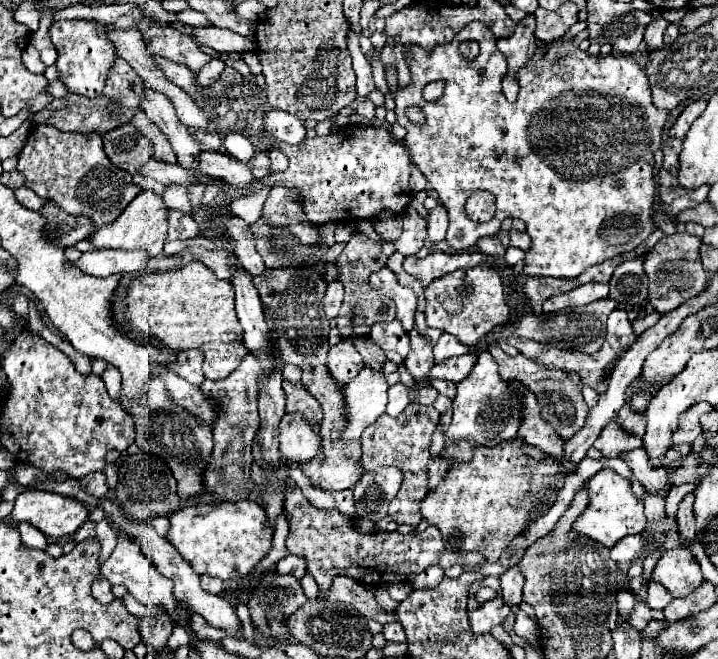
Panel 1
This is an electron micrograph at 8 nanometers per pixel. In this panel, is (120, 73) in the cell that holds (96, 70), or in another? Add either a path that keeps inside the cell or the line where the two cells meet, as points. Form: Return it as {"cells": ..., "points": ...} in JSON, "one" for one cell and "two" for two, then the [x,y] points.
{"cells":"two","points":[[70,93],[92,99],[98,96],[105,87],[109,68],[118,57]]}

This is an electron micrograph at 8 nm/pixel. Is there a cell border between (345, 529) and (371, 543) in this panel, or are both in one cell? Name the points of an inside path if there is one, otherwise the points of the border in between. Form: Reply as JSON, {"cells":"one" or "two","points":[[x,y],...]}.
{"cells":"one","points":[[357,538]]}

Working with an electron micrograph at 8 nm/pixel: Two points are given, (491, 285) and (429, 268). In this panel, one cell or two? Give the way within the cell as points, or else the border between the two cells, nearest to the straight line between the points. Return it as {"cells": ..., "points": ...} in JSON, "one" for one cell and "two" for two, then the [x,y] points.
{"cells":"two","points":[[424,287],[429,286],[433,280],[445,274],[458,269],[478,266],[486,261]]}

